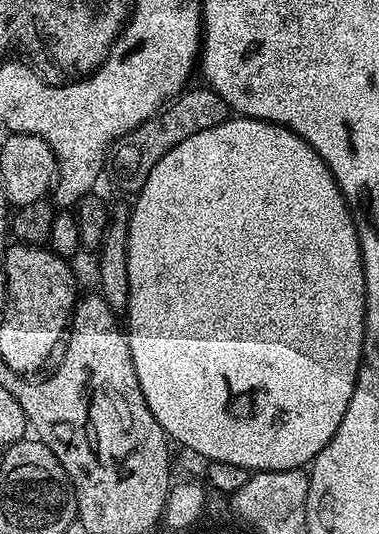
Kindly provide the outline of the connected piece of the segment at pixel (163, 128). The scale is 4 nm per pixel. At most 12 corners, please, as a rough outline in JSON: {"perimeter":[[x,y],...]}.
{"perimeter":[[188,87],[109,153],[138,194],[170,148],[229,119],[225,98]]}

